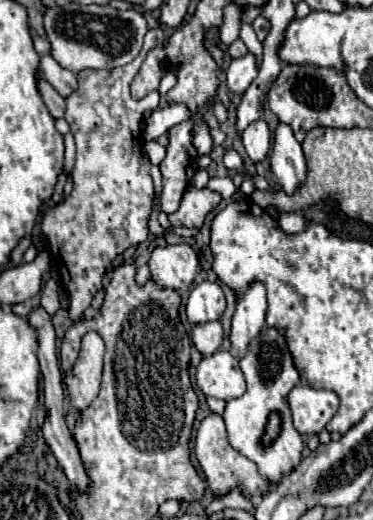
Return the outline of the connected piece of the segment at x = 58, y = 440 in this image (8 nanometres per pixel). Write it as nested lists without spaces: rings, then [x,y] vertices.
[[[38,307],[38,309],[34,309],[34,311],[28,315],[28,323],[30,323],[30,327],[36,331],[36,335],[38,335],[38,361],[40,361],[40,369],[42,369],[42,375],[44,375],[44,397],[46,397],[46,421],[44,421],[44,425],[42,425],[44,439],[46,439],[46,443],[50,445],[52,453],[56,455],[58,463],[64,467],[64,473],[66,473],[68,481],[70,481],[70,483],[76,483],[78,489],[86,489],[90,481],[88,481],[86,471],[82,469],[82,463],[80,463],[80,457],[78,457],[78,449],[76,449],[76,445],[74,445],[72,433],[68,431],[66,419],[64,419],[62,369],[60,369],[60,361],[58,361],[58,357],[56,357],[56,333],[54,333],[50,315],[48,315],[42,307]]]

